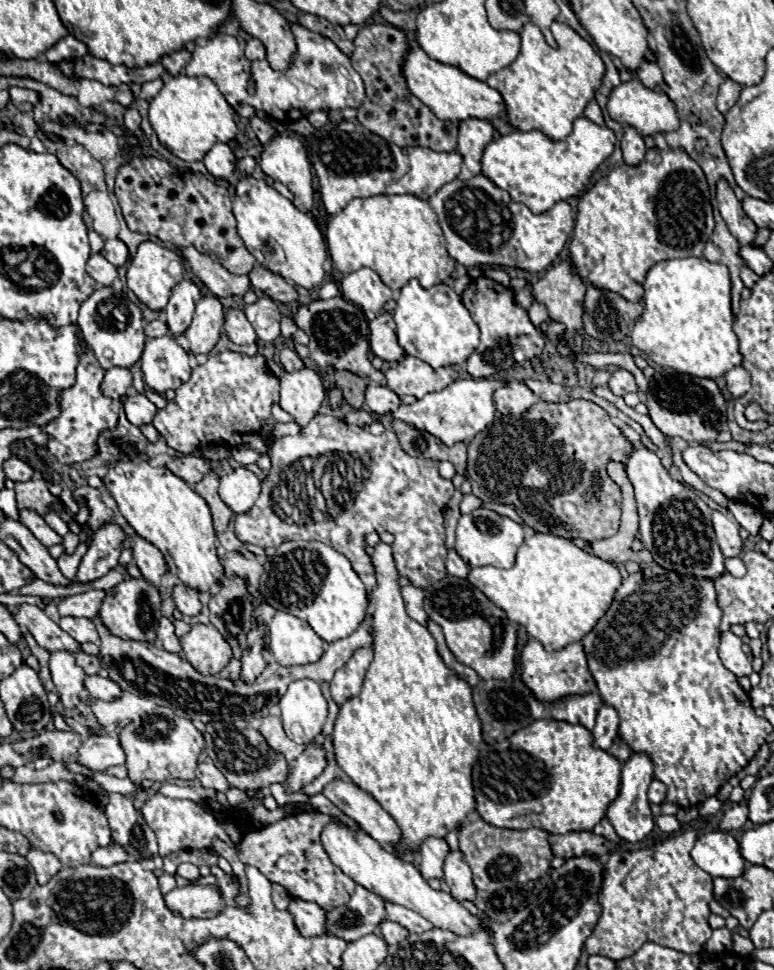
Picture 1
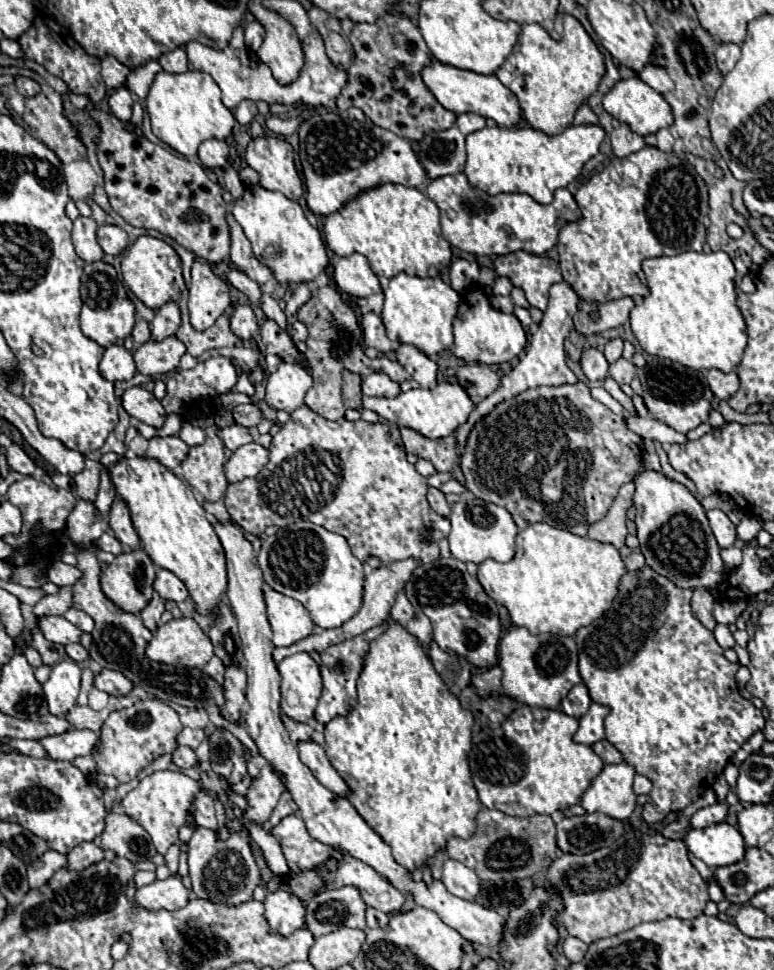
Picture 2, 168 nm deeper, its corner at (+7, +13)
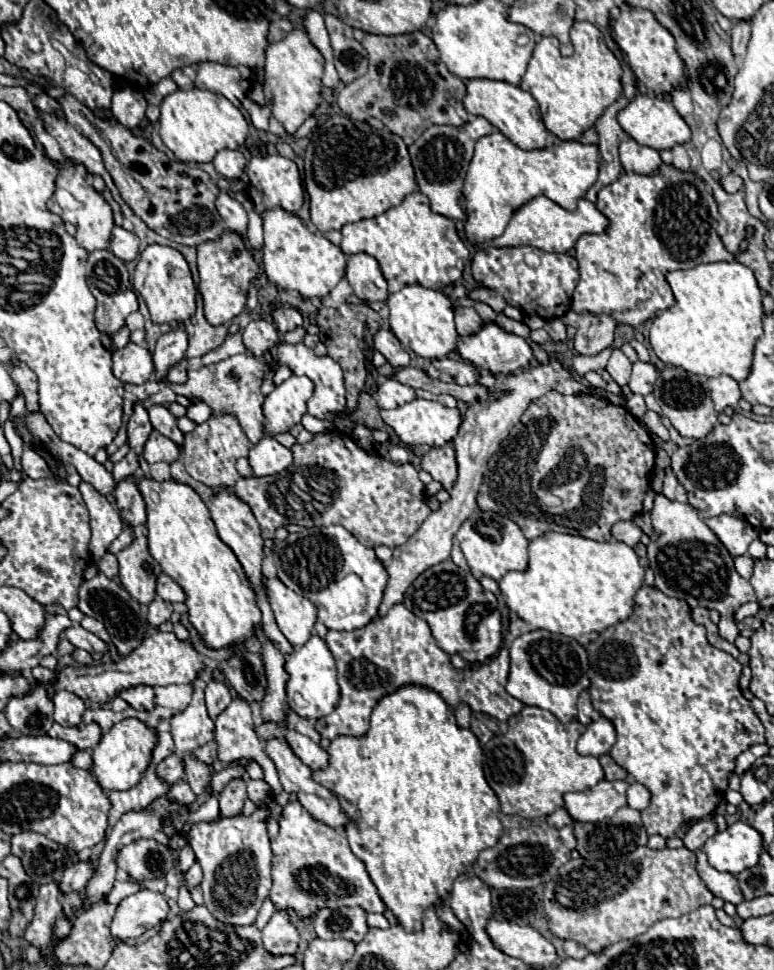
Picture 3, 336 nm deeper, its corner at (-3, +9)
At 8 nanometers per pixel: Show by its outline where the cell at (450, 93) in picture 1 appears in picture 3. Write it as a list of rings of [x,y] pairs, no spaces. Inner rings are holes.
[[[467,80],[467,96],[465,96],[465,108],[469,114],[487,118],[495,128],[499,128],[515,146],[523,150],[541,150],[547,148],[547,128],[541,120],[541,110],[537,110],[537,100],[521,90],[519,86],[513,86],[509,82],[495,82],[495,80]]]

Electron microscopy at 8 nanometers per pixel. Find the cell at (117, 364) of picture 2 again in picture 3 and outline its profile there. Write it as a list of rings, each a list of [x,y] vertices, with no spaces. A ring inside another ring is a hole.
[[[129,342],[125,348],[119,348],[113,352],[113,374],[121,380],[121,382],[129,382],[129,384],[145,384],[151,374],[153,374],[153,356],[147,348],[137,346],[133,342]]]

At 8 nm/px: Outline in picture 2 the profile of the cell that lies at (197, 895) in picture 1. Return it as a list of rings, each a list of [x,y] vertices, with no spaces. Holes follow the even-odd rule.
[[[167,878],[167,880],[155,880],[153,884],[147,884],[137,890],[135,902],[137,906],[143,906],[147,910],[177,910],[187,906],[191,898],[191,890],[183,886],[181,878]]]

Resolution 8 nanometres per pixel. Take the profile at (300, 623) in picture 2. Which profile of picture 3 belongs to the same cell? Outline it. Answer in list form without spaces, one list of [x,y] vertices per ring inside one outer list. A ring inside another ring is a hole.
[[[269,578],[265,588],[279,630],[291,642],[291,646],[303,646],[303,642],[307,642],[313,632],[317,608],[305,596],[289,590],[279,578]]]

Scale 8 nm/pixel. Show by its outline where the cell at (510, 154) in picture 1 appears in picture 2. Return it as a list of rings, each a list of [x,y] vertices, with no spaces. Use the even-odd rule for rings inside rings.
[[[595,124],[569,126],[565,132],[547,136],[535,128],[503,128],[485,126],[467,136],[467,164],[465,174],[469,182],[487,194],[525,192],[539,204],[549,204],[557,188],[565,188],[579,174],[583,164],[599,152],[605,130]]]

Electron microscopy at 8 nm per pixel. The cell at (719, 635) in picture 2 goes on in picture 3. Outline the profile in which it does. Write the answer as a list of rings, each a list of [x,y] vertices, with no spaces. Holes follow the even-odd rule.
[[[657,494],[655,506],[651,510],[651,522],[653,536],[651,544],[647,546],[647,556],[649,568],[655,574],[655,588],[669,598],[685,600],[689,608],[703,606],[707,610],[717,610],[721,614],[721,620],[717,624],[719,636],[727,642],[735,642],[739,630],[733,614],[737,606],[755,600],[755,594],[749,580],[737,574],[733,556],[707,528],[707,524],[699,520],[695,508],[685,502],[671,502],[663,494]]]

